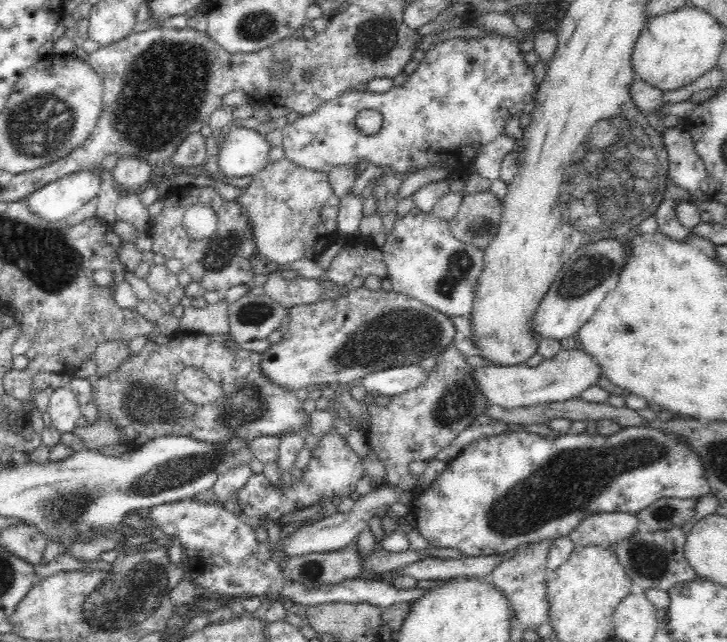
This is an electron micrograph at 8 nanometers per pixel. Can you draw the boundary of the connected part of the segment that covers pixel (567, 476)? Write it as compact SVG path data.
M626 426L622 427L618 432L610 434L610 436L598 433L593 435L587 435L586 433L573 435L569 432L566 434L553 433L552 435L542 436L538 433L513 428L499 435L484 437L471 442L456 458L451 459L447 463L444 472L441 472L430 486L427 486L414 498L413 507L410 511L415 514L417 522L416 531L427 540L429 546L458 548L466 556L488 556L508 552L508 550L517 548L520 545L529 545L535 542L569 536L572 530L578 528L582 521L585 521L593 514L626 512L636 515L637 512L644 510L644 508L650 506L659 498L700 498L700 496L704 496L708 492L711 492L711 486L700 457L687 445L685 440L674 438L659 428L652 426Z

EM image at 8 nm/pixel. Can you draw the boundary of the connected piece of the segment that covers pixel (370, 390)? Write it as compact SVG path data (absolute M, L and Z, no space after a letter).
M411 364L366 374L358 384L364 386L367 394L394 397L413 390L426 376L428 376L427 371Z

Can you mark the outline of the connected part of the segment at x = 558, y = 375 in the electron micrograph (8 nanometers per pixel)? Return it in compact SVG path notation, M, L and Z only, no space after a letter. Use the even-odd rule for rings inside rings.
M582 348L563 350L537 366L510 364L475 367L473 377L490 405L503 409L527 407L552 402L564 402L580 397L589 386L596 384L602 374L598 363Z

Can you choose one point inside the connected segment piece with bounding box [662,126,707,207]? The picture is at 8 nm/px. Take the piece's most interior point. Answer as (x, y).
(686, 170)

